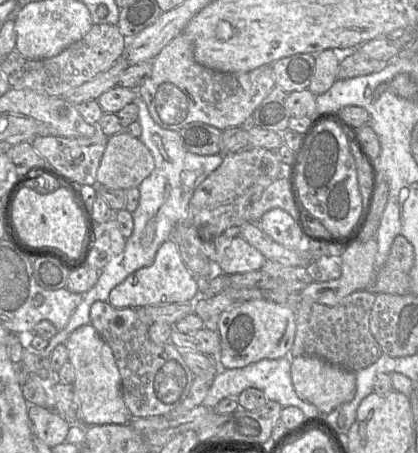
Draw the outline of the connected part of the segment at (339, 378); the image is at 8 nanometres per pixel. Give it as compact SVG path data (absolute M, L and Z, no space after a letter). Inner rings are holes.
M317 356L292 358L291 376L299 398L316 406L322 413L330 413L336 407L353 400L356 394L356 372L334 366Z

